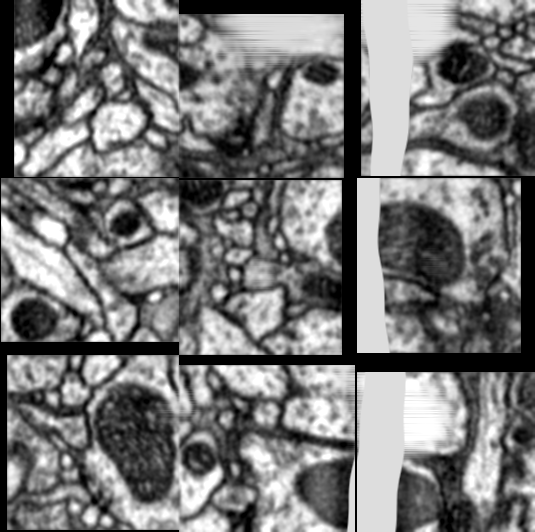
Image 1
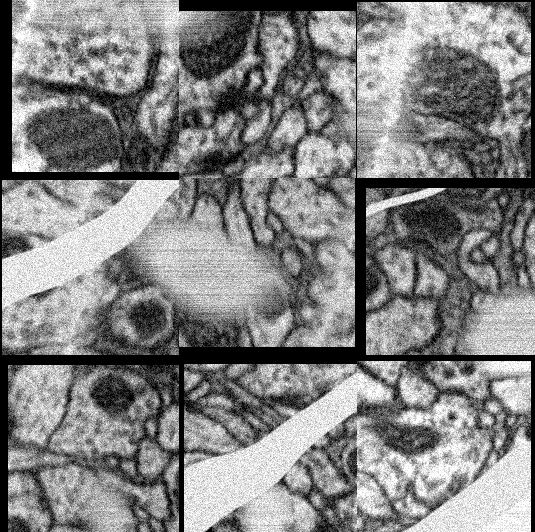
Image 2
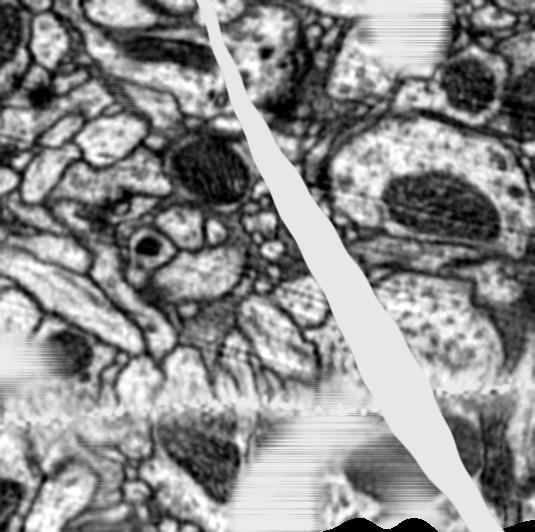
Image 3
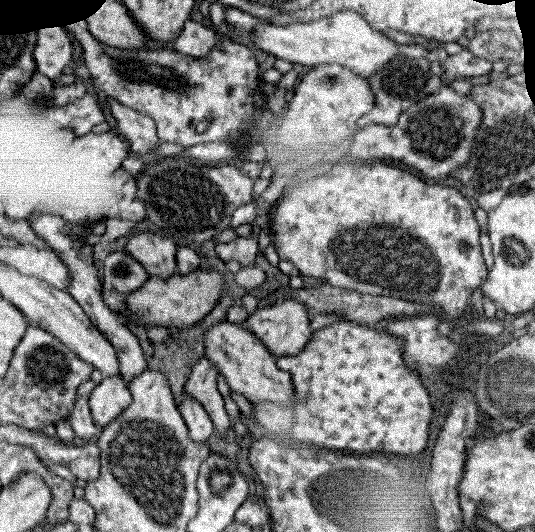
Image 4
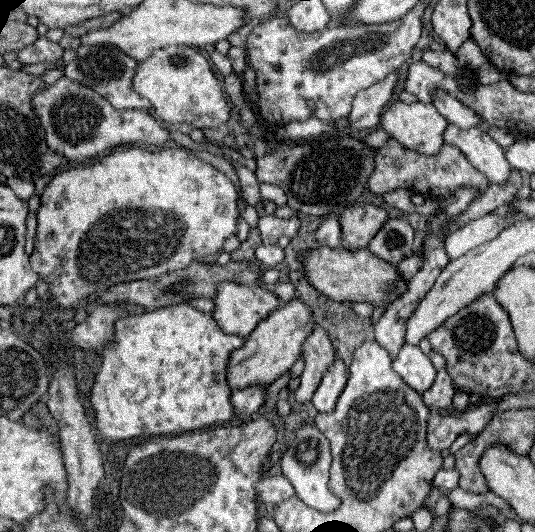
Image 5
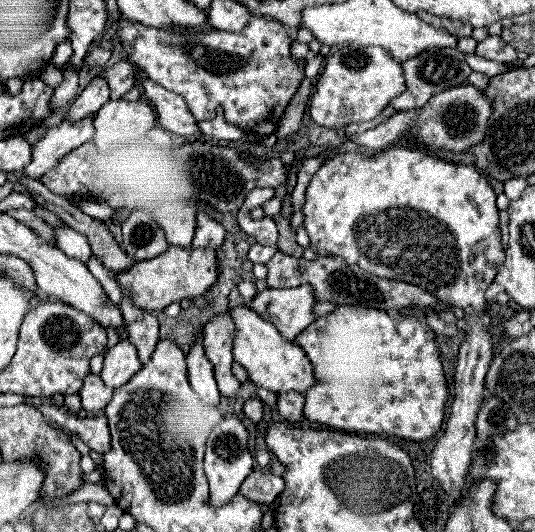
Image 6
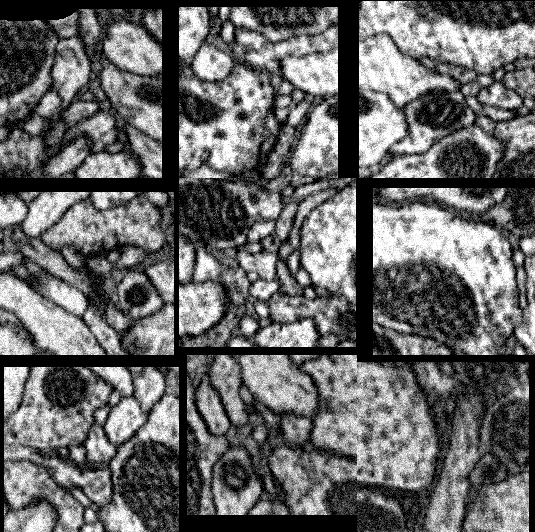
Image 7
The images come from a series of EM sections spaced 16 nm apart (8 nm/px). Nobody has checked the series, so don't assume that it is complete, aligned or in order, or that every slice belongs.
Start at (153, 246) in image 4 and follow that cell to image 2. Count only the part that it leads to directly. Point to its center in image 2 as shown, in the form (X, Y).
(398, 264)

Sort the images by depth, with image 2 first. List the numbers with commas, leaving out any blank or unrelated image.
2, 6, 1, 7, 5, 3, 4

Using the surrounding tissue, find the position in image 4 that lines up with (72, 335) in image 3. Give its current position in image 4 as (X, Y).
(54, 348)

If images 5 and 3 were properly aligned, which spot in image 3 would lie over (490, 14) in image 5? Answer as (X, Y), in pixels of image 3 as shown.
(10, 41)

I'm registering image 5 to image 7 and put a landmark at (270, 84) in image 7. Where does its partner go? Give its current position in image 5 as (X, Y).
(249, 34)

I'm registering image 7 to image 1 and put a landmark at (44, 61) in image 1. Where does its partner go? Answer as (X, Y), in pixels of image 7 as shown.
(28, 112)

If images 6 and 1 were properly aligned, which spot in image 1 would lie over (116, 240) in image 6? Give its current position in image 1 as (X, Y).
(97, 226)

